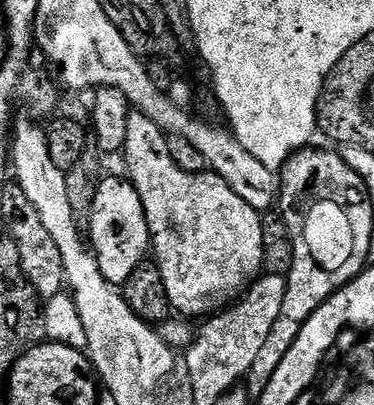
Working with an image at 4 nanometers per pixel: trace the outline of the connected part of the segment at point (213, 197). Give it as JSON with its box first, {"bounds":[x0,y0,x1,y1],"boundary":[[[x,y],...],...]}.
{"bounds":[124,112,263,318],"boundary":[[[130,112],[127,117],[127,139],[124,148],[124,156],[126,155],[126,169],[128,180],[133,185],[135,191],[140,195],[140,203],[144,207],[144,215],[148,231],[150,232],[150,249],[152,250],[153,260],[156,262],[160,275],[164,279],[164,287],[168,291],[168,299],[170,300],[171,310],[175,314],[181,315],[183,318],[202,317],[213,315],[221,310],[226,309],[263,272],[262,263],[262,217],[259,210],[248,207],[248,203],[244,203],[244,199],[240,199],[240,195],[236,195],[236,191],[232,191],[232,187],[228,187],[228,183],[224,183],[224,179],[220,179],[212,171],[204,173],[189,173],[180,167],[176,167],[176,163],[172,159],[172,155],[168,155],[168,147],[166,146],[167,134],[163,133],[160,127],[156,127],[156,123],[152,123],[152,119],[148,119],[142,113]]]}

